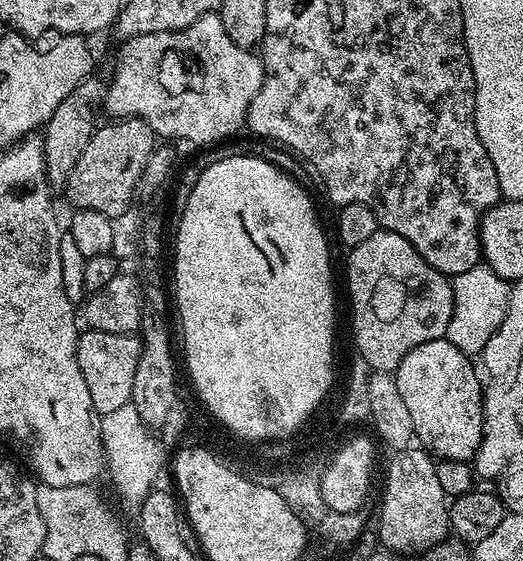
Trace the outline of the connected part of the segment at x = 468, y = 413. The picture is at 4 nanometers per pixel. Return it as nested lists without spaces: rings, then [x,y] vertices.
[[[447,339],[435,340],[410,350],[394,373],[414,422],[415,439],[440,460],[471,461],[484,437],[484,388],[468,360]]]

